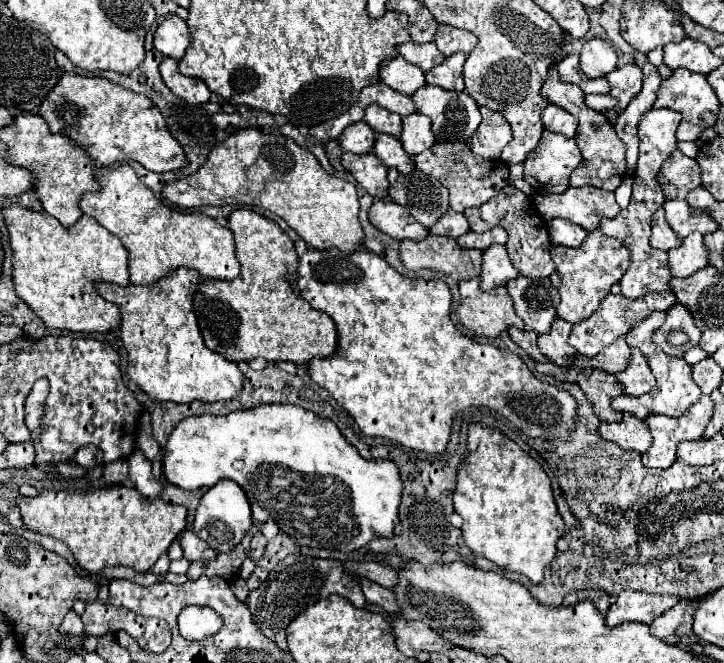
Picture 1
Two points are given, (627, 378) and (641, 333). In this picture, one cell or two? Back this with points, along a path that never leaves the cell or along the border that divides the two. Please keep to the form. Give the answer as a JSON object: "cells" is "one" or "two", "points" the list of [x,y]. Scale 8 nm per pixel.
{"cells":"two","points":[[622,394],[641,396],[648,393],[656,385],[656,379],[654,374],[652,374],[652,369],[648,366],[646,357],[638,348],[631,347]]}

